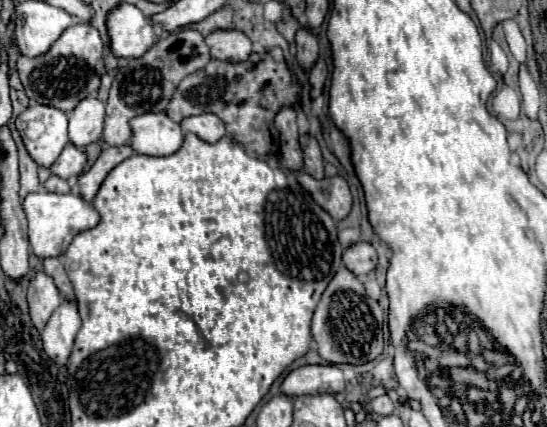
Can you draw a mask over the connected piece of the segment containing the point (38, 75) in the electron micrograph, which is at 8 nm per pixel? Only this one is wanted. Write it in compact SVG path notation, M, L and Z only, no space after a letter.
M84 22L72 24L70 30L66 30L66 34L62 34L62 38L58 38L58 42L54 42L54 46L46 54L38 58L20 56L18 72L30 104L46 104L70 114L80 100L96 96L100 78L106 72L102 50L104 42L100 38L100 32L92 24Z

